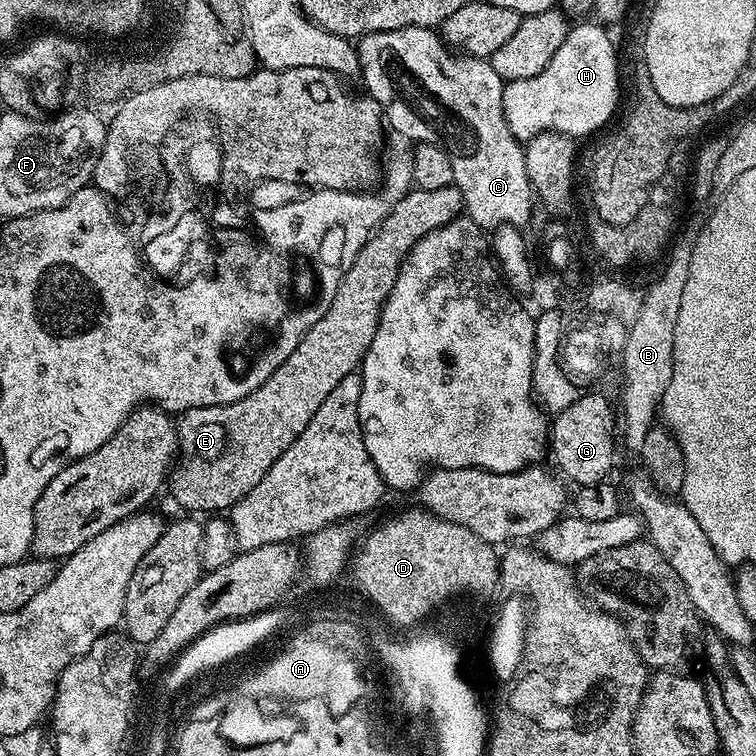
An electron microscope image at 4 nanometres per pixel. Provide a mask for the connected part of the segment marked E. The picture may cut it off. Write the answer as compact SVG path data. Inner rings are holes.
M455 186L442 190L413 187L411 192L407 192L395 204L392 213L376 227L362 250L358 250L354 262L336 287L332 304L326 314L322 314L322 318L318 318L318 322L310 326L294 354L290 354L286 362L277 364L268 372L266 382L261 388L233 404L202 406L179 413L176 420L178 459L166 477L166 488L172 491L173 498L188 511L185 513L220 514L223 513L220 512L223 508L224 511L231 510L239 500L250 494L250 490L254 490L254 486L258 486L258 482L262 482L262 478L266 478L270 466L274 466L274 462L278 462L278 458L282 458L282 454L290 450L298 434L302 434L302 430L310 426L310 418L318 414L318 406L326 402L326 394L330 394L330 390L334 390L334 386L338 386L342 378L353 375L364 363L366 350L370 350L370 342L374 342L384 304L394 290L394 282L409 250L422 238L426 238L426 234L446 226L446 222L455 220L463 212L464 199Z

